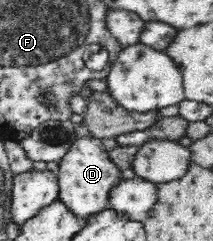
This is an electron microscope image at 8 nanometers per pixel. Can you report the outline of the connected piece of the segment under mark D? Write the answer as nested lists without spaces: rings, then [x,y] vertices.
[[[80,138],[59,162],[55,173],[59,177],[59,200],[67,204],[80,217],[80,220],[91,218],[102,211],[111,209],[111,195],[116,186],[124,181],[122,170],[116,165],[110,152],[106,151],[101,139]]]

